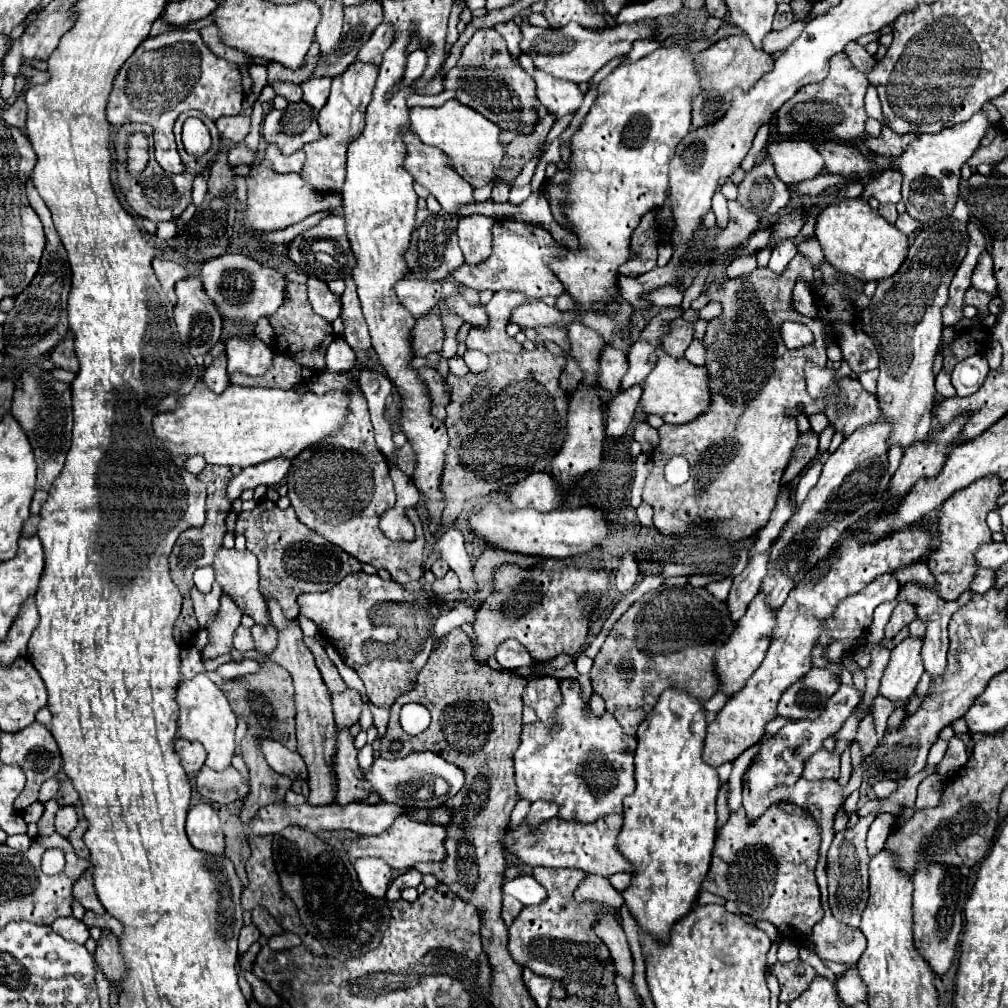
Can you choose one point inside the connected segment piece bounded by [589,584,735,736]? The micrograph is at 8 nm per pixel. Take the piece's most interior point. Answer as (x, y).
(667, 639)

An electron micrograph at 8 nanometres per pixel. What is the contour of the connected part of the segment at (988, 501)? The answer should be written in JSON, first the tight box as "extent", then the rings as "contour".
{"extent":[927,478,1001,600],"contour":[[[981,478],[971,486],[955,492],[939,510],[937,520],[937,546],[927,556],[927,566],[935,576],[935,590],[943,600],[957,600],[971,584],[975,576],[973,554],[981,544],[991,542],[991,530],[985,522],[987,512],[997,508],[997,498],[1001,496],[1001,480],[999,478]]]}

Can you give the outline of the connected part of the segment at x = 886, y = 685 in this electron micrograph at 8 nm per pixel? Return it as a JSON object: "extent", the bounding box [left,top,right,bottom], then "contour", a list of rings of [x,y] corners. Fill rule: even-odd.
{"extent":[879,638,925,702],"contour":[[[905,638],[899,646],[891,650],[891,660],[883,672],[879,694],[891,702],[903,702],[913,692],[925,672],[921,660],[921,638]]]}

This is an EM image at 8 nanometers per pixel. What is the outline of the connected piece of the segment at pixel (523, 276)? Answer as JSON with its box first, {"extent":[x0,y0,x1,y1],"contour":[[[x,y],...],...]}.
{"extent":[451,220,565,298],"contour":[[[497,220],[493,226],[493,252],[487,260],[483,260],[481,264],[463,264],[457,270],[451,272],[451,276],[467,286],[473,288],[477,292],[481,290],[491,290],[491,292],[499,292],[499,290],[515,290],[521,292],[529,298],[543,298],[543,296],[561,296],[565,292],[563,284],[557,280],[557,276],[553,276],[553,272],[549,272],[547,264],[543,262],[543,256],[547,254],[563,254],[565,248],[561,248],[553,236],[541,228],[541,226],[533,226],[533,224],[523,224],[523,222],[515,222],[515,220]]]}

